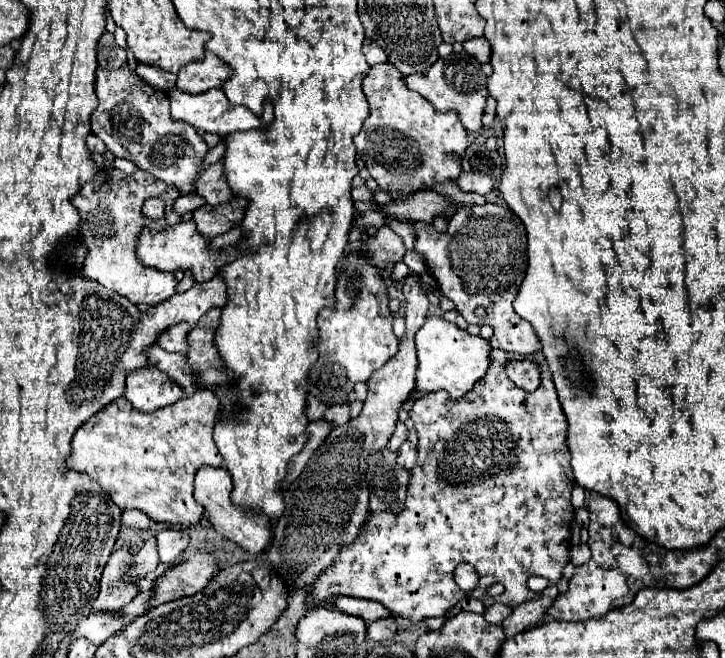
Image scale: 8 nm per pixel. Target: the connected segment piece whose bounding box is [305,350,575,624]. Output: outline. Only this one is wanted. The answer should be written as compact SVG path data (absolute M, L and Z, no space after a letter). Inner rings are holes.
M493 350L491 368L487 370L483 384L477 384L459 400L451 400L451 396L443 390L431 392L425 398L415 400L409 418L415 422L419 436L419 462L409 476L405 508L399 514L369 512L359 536L351 544L343 546L333 564L315 578L315 584L307 592L307 608L315 604L319 606L331 596L353 596L375 600L393 612L393 616L403 616L419 624L433 616L445 616L447 610L463 598L481 600L485 606L501 602L515 608L523 600L537 596L537 592L527 588L527 578L531 576L547 578L551 584L543 596L557 598L557 582L571 558L571 522L575 518L575 510L569 500L575 480L569 464L567 418L563 416L557 400L555 384L543 352L515 356L503 350ZM517 358L529 358L539 364L543 382L535 392L517 388L505 374L505 364ZM461 562L473 564L479 574L479 584L467 594L453 580L453 572ZM493 584L505 586L505 592L497 598L487 594Z

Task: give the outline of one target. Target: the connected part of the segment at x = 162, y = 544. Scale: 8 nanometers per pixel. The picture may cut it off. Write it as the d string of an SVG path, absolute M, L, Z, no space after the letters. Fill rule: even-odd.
M183 528L177 530L161 530L157 534L157 550L159 550L159 560L165 564L175 564L175 560L183 554L183 550L189 544L189 534Z

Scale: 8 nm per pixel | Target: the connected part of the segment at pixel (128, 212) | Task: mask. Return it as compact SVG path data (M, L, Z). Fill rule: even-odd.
M103 168L89 180L73 198L73 206L79 210L83 220L79 228L81 242L87 248L87 254L79 266L79 276L99 282L101 286L125 296L131 304L155 306L175 294L177 280L171 272L159 272L145 266L135 248L131 248L131 228L163 228L161 220L149 220L143 216L141 206L149 196L161 196L167 204L175 202L175 186L155 180L149 172L137 170L135 174L125 174L117 168ZM97 242L101 242L97 246Z

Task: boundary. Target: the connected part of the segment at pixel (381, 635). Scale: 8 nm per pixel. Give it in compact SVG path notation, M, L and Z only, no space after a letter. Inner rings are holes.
M383 618L383 620L375 620L367 624L367 638L381 642L381 640L391 640L395 636L395 620L393 618Z

